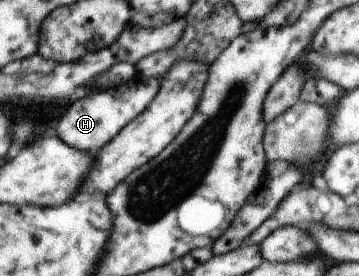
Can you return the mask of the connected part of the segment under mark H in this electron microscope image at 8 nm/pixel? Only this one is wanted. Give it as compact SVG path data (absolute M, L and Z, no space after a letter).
M137 74L120 85L96 90L88 97L74 97L72 105L60 115L56 125L56 136L66 145L79 149L84 153L96 154L98 149L132 121L158 93L159 80L157 78L144 78Z

